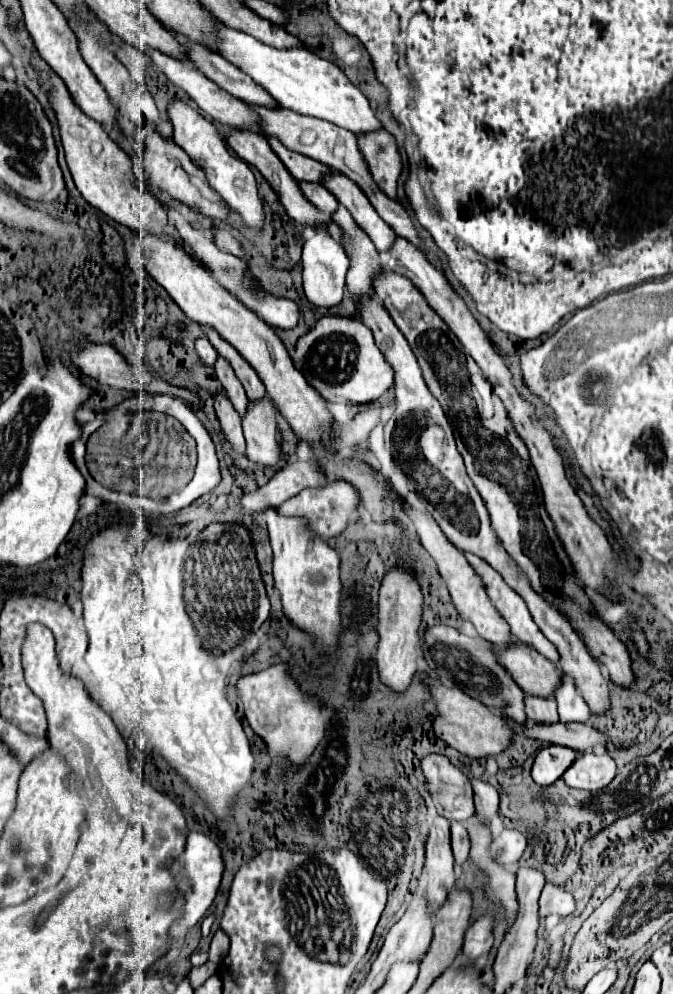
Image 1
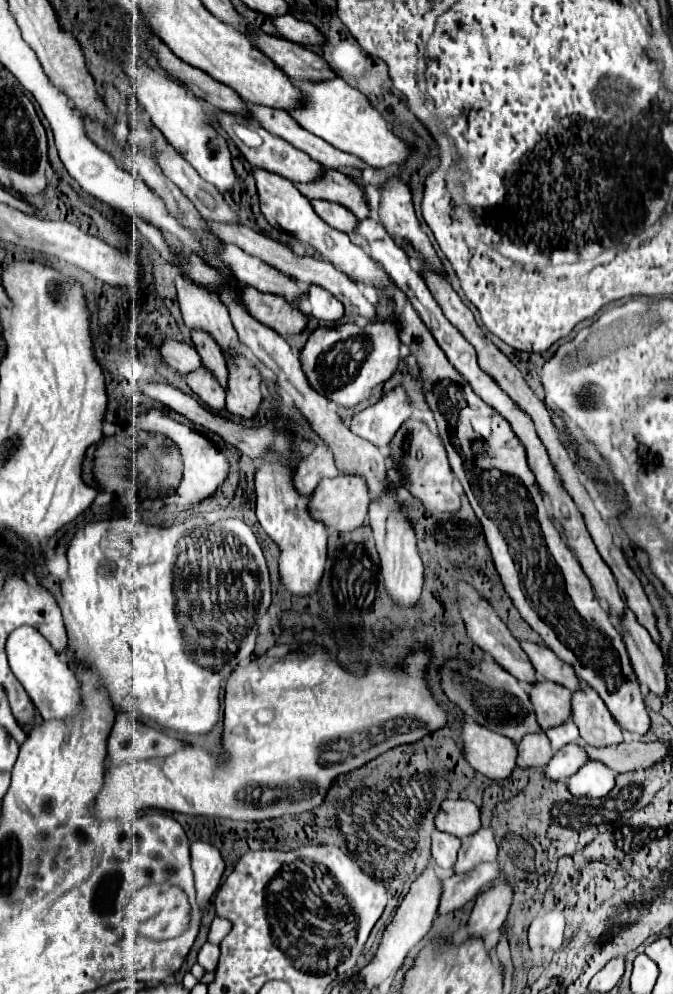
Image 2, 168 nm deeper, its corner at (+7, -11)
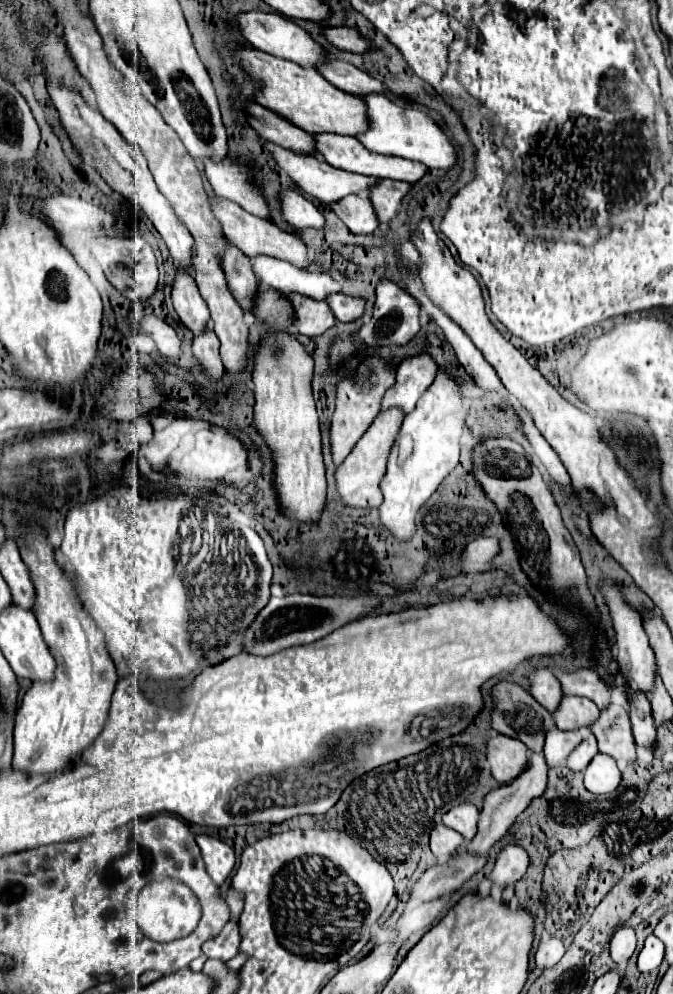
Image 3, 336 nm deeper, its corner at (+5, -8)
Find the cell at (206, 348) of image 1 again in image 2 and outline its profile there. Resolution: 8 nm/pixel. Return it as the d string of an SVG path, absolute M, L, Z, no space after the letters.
M164 338L162 340L162 344L160 344L160 356L162 356L162 360L170 368L174 368L180 374L192 372L192 370L196 370L196 368L202 366L198 352L190 344L176 342L172 338Z

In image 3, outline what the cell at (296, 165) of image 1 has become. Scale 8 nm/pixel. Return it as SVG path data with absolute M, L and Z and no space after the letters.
M380 179L374 187L368 189L366 197L370 199L380 223L388 223L394 217L400 201L408 193L408 189L410 189L410 183L394 181L394 179Z

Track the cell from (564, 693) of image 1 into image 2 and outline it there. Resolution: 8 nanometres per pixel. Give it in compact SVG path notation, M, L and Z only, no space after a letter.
M568 720L566 724L562 726L556 726L556 728L550 728L546 730L546 736L552 744L552 750L560 750L564 744L570 744L570 742L578 742L580 740L580 734L578 734L578 728L572 720Z

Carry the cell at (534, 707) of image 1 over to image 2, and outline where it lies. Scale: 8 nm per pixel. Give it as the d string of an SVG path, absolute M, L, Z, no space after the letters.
M544 732L524 736L518 744L518 766L522 770L544 768L544 764L548 764L548 758L552 758L552 748Z

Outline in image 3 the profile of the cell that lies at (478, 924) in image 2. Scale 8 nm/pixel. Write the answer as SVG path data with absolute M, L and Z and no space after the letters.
M508 845L500 851L494 871L490 873L490 881L492 881L492 885L496 885L500 889L514 887L526 873L526 867L528 867L526 851L518 845Z

